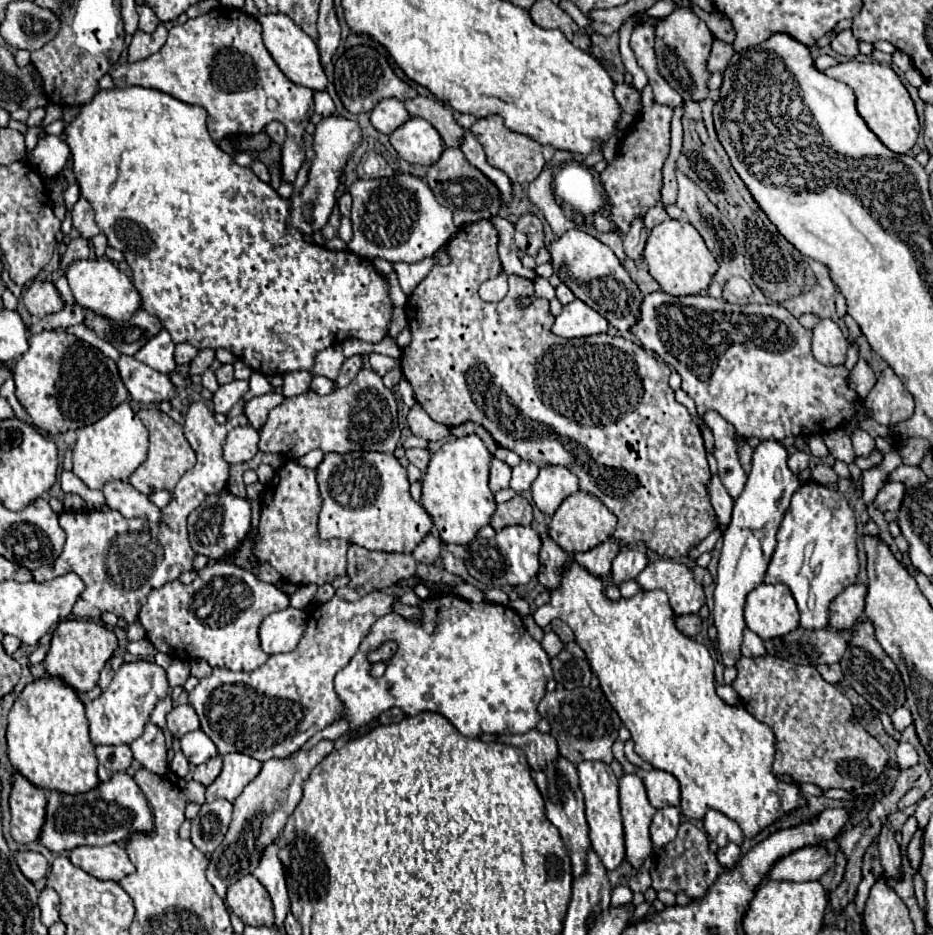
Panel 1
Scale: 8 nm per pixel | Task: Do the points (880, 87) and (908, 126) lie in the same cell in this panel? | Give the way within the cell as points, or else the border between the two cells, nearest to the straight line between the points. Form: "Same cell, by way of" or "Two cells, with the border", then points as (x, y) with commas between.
Same cell, by way of (897, 125)

